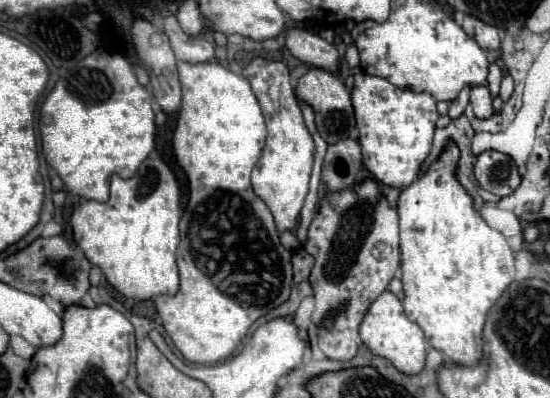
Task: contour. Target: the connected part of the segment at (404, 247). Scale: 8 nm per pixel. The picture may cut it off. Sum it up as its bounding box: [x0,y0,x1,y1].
[397,142,515,366]

